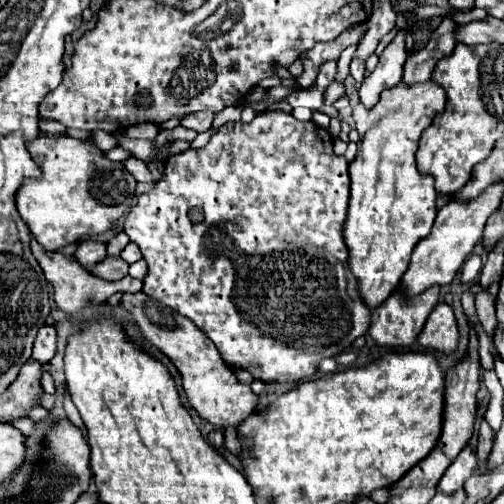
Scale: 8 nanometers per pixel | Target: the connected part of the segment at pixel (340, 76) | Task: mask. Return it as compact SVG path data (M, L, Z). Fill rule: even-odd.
M352 45L348 48L346 48L342 53L341 53L341 58L339 58L339 72L337 72L337 76L335 76L335 80L337 82L343 82L347 76L350 74L350 63L353 57L354 52L356 51L357 46Z

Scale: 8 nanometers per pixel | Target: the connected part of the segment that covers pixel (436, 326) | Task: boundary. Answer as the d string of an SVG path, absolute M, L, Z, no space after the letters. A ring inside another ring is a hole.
M437 304L429 314L423 334L419 334L417 344L435 354L451 354L459 346L459 330L453 316L453 308L447 304Z

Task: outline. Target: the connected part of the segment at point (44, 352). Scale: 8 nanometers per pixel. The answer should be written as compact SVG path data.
M43 326L35 338L33 360L45 364L55 356L55 352L57 352L57 330L55 326Z

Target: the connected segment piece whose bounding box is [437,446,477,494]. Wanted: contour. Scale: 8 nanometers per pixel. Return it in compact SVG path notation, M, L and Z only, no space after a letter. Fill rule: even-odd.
M465 446L459 456L455 458L455 462L447 468L447 472L443 474L443 478L439 480L437 484L437 492L443 492L443 494L453 494L455 490L463 488L465 480L473 474L473 470L477 468L477 458L475 458L475 452Z

